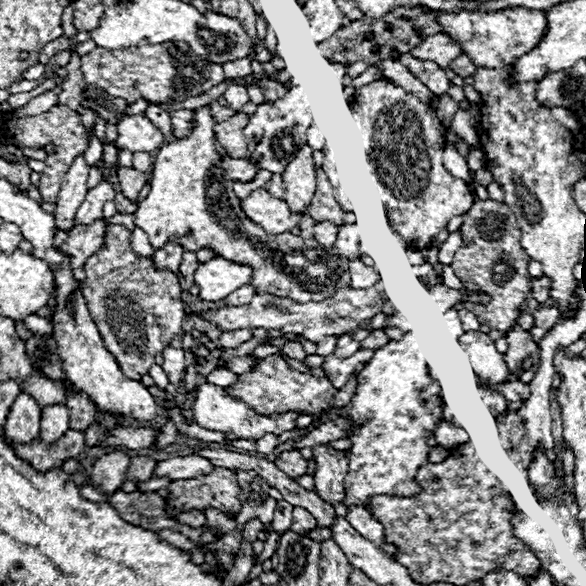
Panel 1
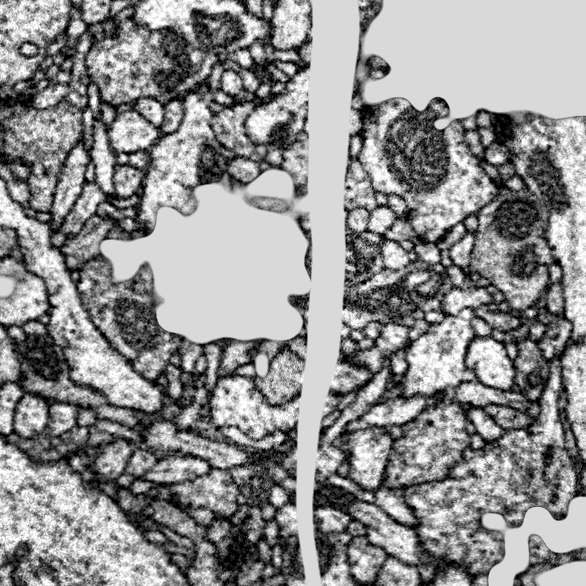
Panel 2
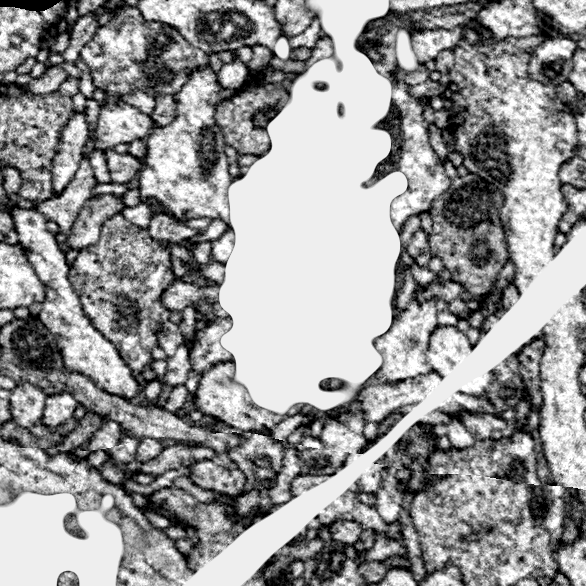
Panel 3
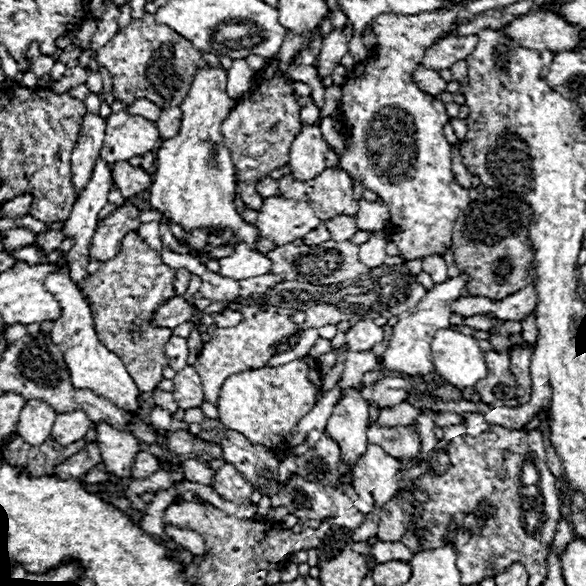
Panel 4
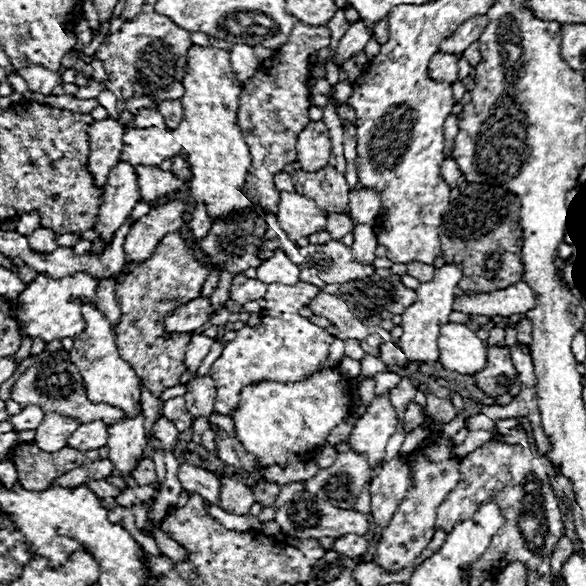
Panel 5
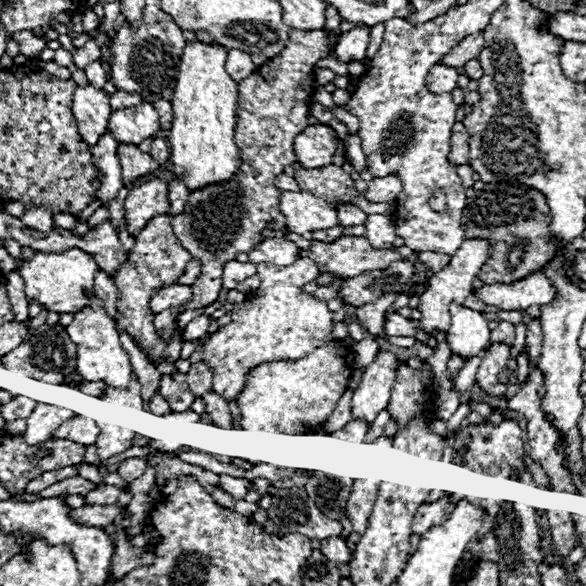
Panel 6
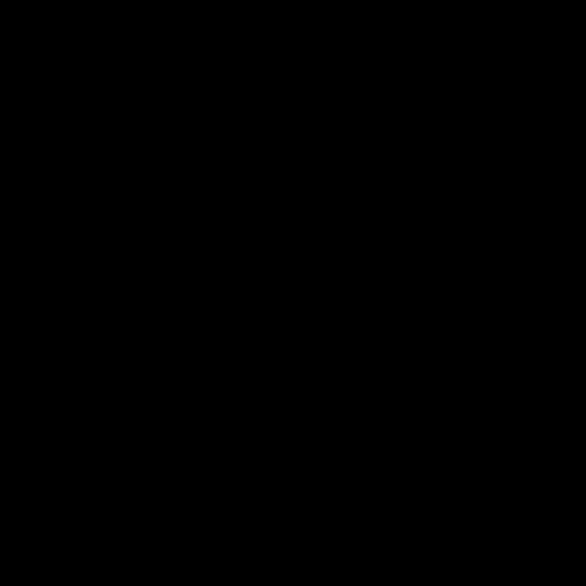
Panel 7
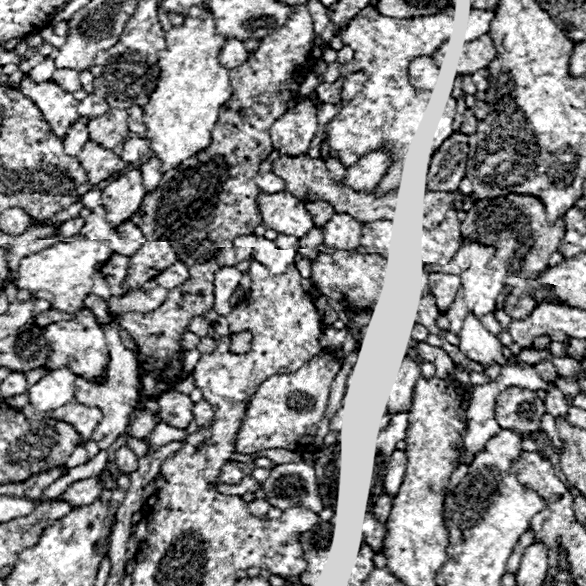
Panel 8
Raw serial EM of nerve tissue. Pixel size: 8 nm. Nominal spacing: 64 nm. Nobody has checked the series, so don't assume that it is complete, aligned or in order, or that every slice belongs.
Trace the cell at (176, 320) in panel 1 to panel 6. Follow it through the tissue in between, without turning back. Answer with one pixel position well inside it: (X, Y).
(158, 260)

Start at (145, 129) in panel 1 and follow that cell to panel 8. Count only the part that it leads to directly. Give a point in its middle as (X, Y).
(111, 129)

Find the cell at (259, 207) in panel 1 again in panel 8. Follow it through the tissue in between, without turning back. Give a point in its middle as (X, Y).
(283, 212)

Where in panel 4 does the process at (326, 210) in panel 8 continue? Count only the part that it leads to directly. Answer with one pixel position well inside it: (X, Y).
(343, 228)

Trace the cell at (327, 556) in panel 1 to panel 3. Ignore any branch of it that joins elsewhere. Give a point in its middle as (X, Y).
(374, 573)

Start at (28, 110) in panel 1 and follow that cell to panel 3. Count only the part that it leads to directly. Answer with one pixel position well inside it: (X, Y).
(50, 82)

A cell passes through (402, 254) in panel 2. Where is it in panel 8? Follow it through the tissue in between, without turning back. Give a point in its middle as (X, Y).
(343, 233)

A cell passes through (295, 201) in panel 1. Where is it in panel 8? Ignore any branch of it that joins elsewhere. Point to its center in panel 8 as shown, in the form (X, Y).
(292, 134)

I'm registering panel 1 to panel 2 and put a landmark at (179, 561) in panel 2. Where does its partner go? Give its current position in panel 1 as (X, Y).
(189, 555)

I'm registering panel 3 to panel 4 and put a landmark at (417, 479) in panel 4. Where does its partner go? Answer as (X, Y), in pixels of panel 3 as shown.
(424, 493)

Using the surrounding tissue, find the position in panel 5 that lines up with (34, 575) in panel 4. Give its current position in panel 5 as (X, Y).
(47, 573)

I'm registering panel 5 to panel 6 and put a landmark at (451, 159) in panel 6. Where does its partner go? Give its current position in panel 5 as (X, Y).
(438, 160)

